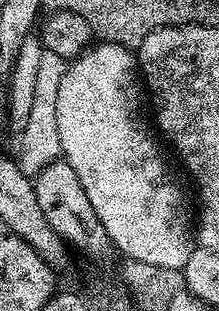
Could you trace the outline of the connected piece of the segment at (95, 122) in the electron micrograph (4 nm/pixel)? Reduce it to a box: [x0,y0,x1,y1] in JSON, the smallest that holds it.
[55,41,191,270]

